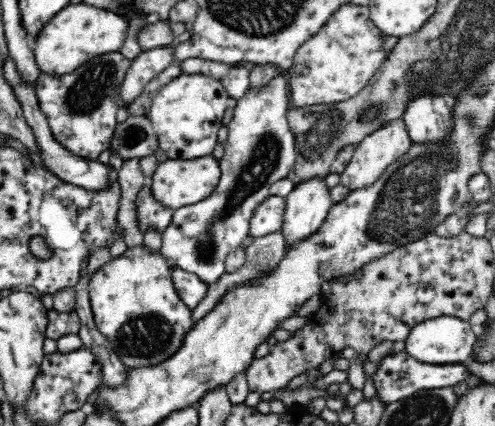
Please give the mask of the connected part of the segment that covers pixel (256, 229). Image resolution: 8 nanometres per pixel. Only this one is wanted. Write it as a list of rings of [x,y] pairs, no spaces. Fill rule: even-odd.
[[[270,195],[263,200],[250,218],[248,232],[252,237],[262,237],[282,228],[285,214],[285,197]]]

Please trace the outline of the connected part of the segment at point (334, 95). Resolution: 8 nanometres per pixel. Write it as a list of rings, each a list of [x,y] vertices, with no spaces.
[[[352,2],[342,5],[342,8],[334,12],[326,24],[323,24],[320,31],[305,44],[302,44],[302,47],[294,55],[287,78],[291,108],[299,111],[302,107],[341,103],[356,96],[370,83],[370,80],[373,79],[387,59],[386,53],[383,52],[383,36],[372,23],[367,6],[357,6]]]

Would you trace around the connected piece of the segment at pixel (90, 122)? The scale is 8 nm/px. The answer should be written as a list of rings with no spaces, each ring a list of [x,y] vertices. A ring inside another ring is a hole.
[[[117,51],[95,56],[66,76],[51,78],[41,74],[35,88],[38,104],[46,115],[54,139],[62,147],[76,156],[95,161],[101,152],[110,149],[116,126],[119,88],[130,64],[130,60]]]

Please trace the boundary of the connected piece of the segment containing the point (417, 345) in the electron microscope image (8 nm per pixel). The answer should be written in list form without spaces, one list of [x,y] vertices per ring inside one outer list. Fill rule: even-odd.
[[[437,316],[430,320],[424,320],[411,328],[408,338],[405,340],[405,351],[412,358],[423,363],[471,364],[471,354],[476,342],[478,342],[478,336],[474,334],[468,321],[455,316]]]

